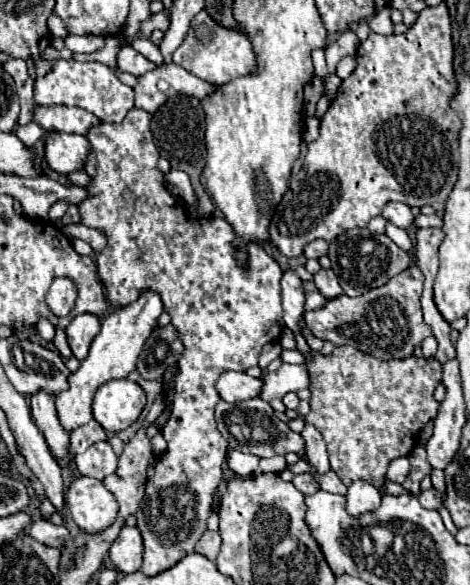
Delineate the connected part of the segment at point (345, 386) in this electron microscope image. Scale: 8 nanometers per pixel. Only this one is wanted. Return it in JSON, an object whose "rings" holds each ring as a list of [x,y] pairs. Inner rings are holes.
{"rings":[[[336,347],[334,353],[328,357],[316,353],[314,359],[308,361],[308,367],[312,375],[312,409],[304,419],[322,433],[328,447],[332,471],[340,477],[344,485],[364,479],[372,483],[380,493],[384,493],[388,463],[396,457],[410,455],[416,445],[418,433],[438,413],[440,403],[434,399],[434,389],[442,379],[442,365],[436,359],[424,361],[422,357],[414,355],[402,361],[378,361],[372,355],[362,355],[360,351],[354,351],[354,347]]]}

